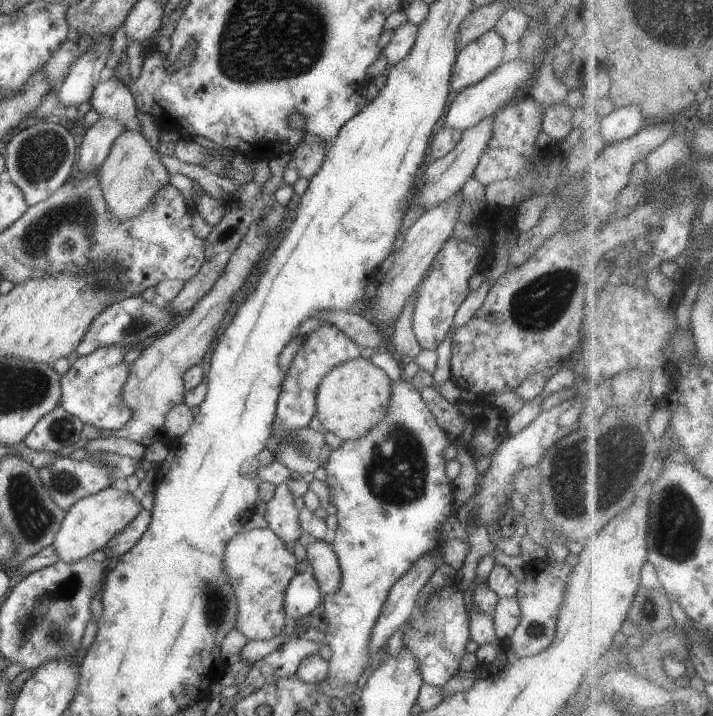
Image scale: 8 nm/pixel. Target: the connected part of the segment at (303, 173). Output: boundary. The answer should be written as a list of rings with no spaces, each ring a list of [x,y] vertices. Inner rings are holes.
[[[306,134],[302,142],[292,152],[291,165],[298,170],[299,178],[310,180],[320,170],[326,158],[328,143]]]

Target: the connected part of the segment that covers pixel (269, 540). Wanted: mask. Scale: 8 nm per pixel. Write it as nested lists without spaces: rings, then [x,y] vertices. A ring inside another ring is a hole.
[[[253,529],[230,539],[224,564],[237,598],[236,628],[249,640],[270,641],[288,622],[283,613],[285,592],[300,561],[270,529]]]

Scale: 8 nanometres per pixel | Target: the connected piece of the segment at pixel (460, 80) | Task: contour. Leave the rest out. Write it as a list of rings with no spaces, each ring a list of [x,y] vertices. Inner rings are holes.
[[[495,30],[464,45],[452,67],[449,87],[459,93],[486,78],[504,60],[505,40]]]

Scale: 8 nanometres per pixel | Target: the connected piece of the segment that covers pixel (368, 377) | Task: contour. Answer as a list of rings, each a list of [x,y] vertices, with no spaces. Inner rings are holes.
[[[361,356],[348,360],[322,379],[317,390],[317,416],[324,432],[332,432],[344,441],[362,438],[376,426],[388,412],[392,396],[392,381],[388,374]]]

